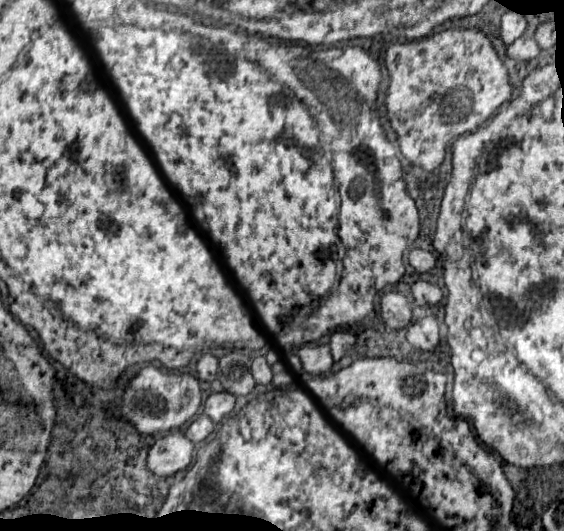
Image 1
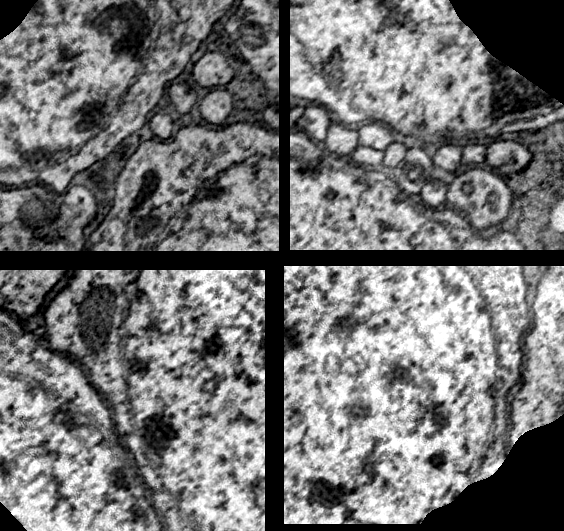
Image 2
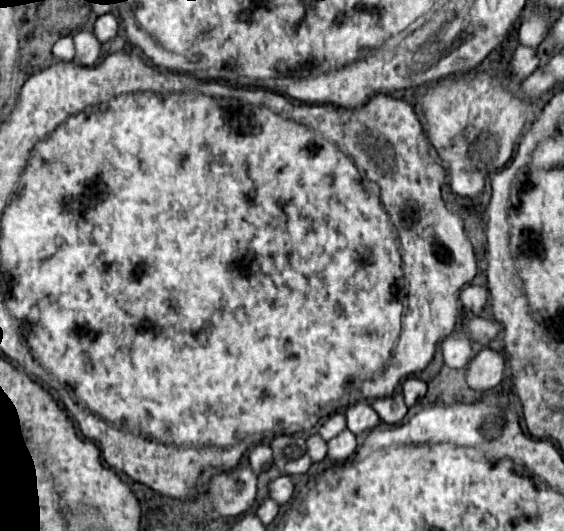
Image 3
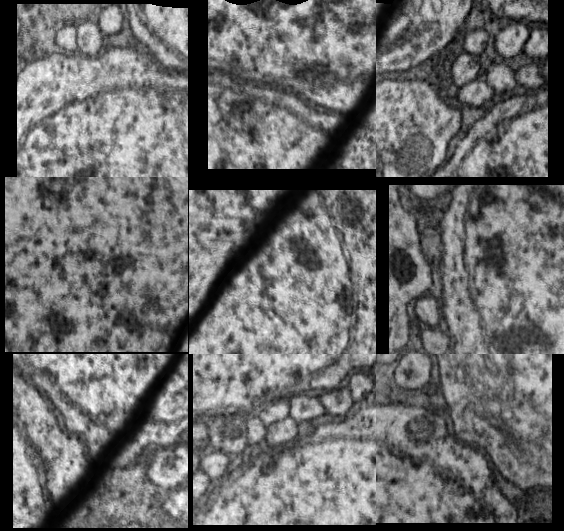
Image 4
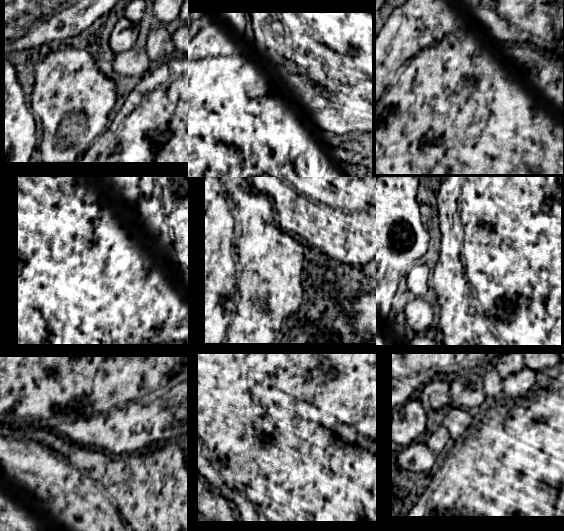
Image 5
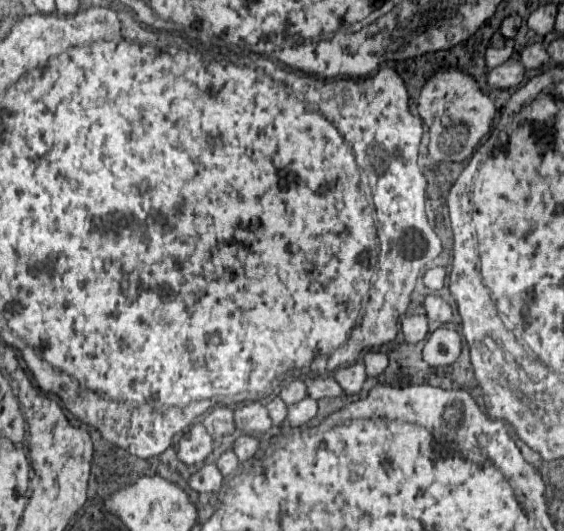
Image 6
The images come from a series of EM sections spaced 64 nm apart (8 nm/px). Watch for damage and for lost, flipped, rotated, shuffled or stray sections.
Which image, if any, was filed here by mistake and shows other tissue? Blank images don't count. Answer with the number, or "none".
none

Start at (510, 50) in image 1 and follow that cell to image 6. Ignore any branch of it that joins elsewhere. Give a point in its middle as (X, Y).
(507, 77)

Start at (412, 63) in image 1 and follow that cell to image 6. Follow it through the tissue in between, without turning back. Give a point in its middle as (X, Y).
(459, 116)

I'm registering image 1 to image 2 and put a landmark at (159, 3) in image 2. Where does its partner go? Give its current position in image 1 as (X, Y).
(504, 348)

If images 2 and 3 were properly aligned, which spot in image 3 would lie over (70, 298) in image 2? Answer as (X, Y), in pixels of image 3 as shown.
(406, 138)

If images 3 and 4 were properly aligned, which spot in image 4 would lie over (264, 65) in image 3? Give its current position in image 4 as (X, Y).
(276, 61)

